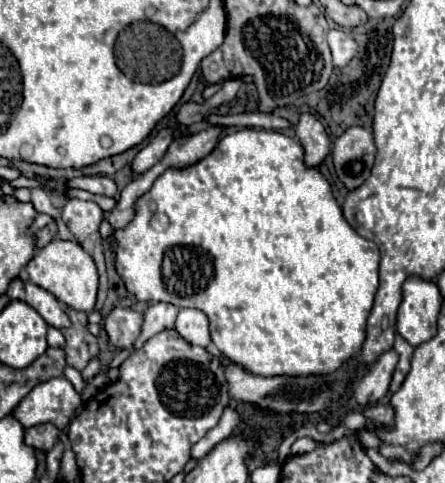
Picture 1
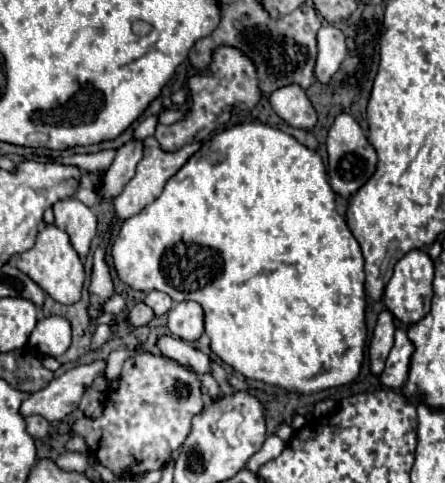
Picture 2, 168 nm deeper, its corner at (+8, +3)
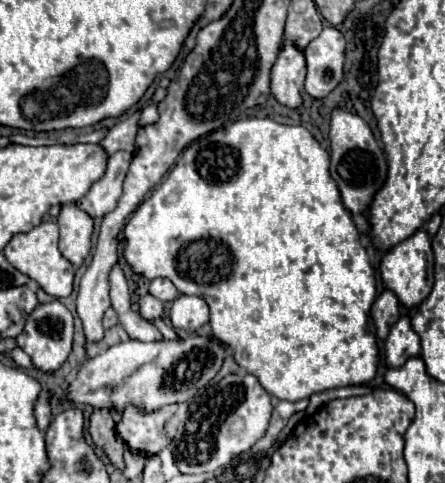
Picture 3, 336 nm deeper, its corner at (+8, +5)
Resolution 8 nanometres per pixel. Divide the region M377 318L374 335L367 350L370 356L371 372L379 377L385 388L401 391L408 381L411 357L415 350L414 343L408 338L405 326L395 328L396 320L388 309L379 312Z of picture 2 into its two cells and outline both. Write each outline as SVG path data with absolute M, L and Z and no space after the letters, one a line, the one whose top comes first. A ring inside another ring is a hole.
M388 309L379 312L376 328L374 328L374 335L369 343L368 353L370 356L371 372L380 377L384 370L386 360L392 349L395 341L395 318L392 312Z
M401 326L395 329L395 341L385 363L384 370L380 374L380 381L387 389L401 391L408 381L408 373L414 343L408 338L407 329Z

